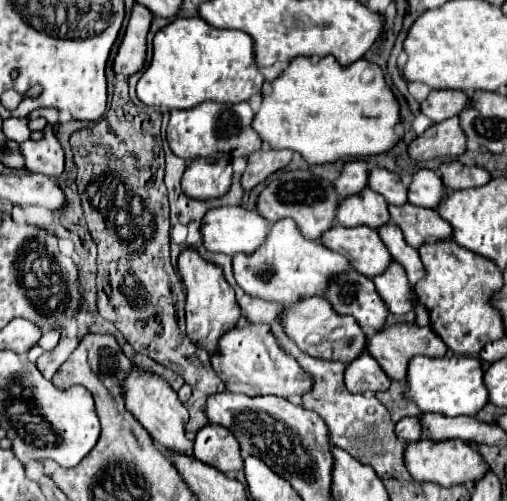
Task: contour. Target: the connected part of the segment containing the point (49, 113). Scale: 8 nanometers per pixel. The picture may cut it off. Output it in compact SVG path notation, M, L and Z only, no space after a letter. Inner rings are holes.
M38 108L38 110L30 112L28 118L46 118L48 124L56 126L58 124L58 110L54 110L54 108Z

